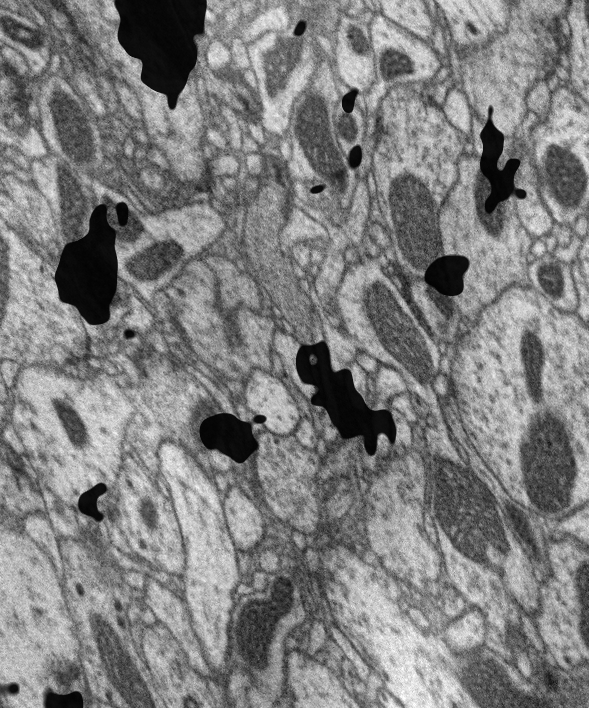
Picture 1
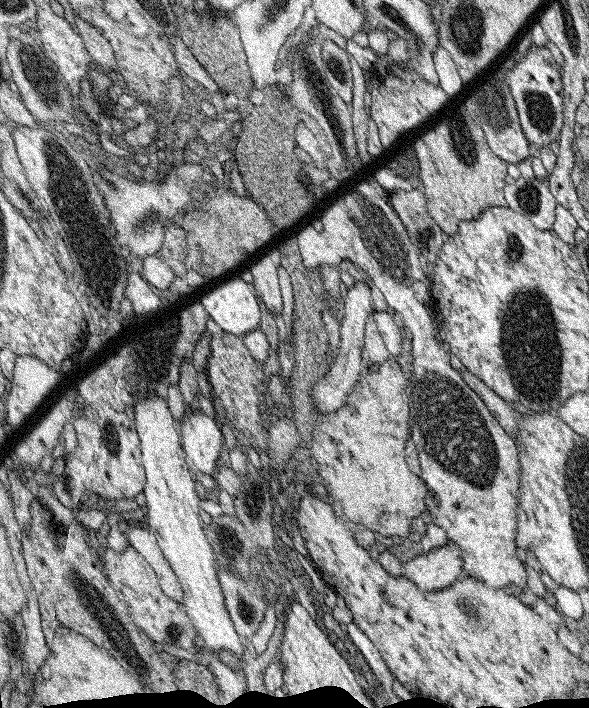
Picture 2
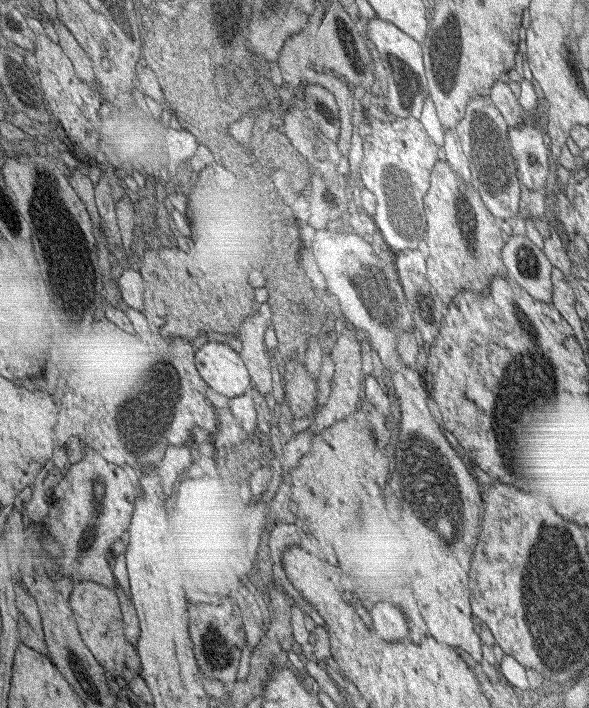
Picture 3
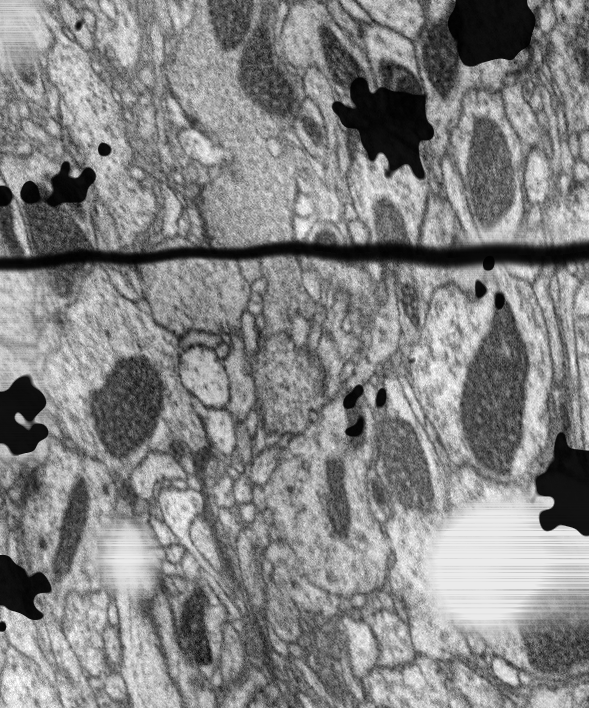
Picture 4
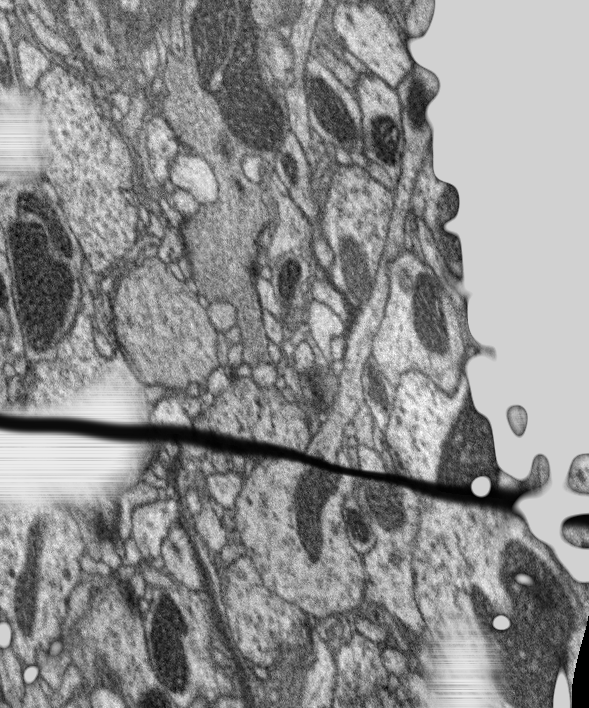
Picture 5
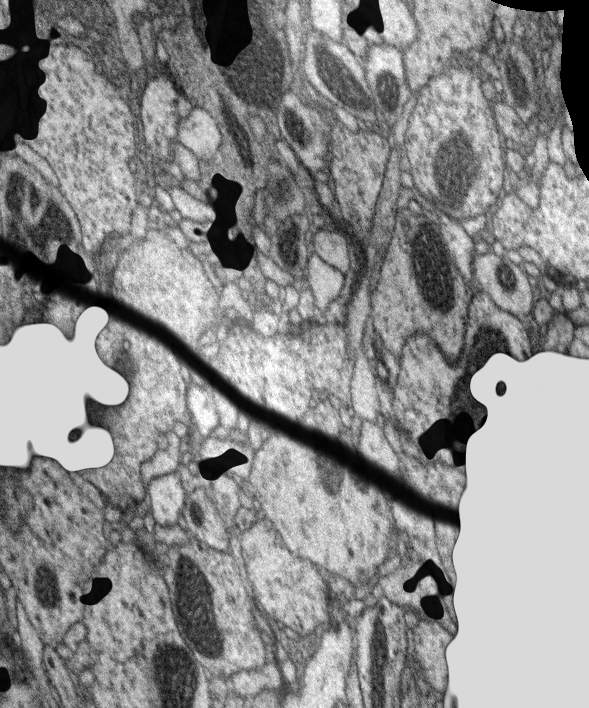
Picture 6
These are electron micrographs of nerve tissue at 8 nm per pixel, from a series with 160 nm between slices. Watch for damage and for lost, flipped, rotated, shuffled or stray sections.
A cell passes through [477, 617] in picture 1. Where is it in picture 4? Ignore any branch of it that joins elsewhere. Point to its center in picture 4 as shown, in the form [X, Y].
[364, 647]

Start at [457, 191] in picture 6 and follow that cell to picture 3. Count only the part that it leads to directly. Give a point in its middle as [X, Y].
[483, 134]

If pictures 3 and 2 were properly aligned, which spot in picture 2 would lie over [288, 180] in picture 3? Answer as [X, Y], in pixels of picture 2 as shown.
[304, 140]

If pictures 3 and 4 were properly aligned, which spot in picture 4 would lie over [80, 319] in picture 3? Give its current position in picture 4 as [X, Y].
[78, 282]

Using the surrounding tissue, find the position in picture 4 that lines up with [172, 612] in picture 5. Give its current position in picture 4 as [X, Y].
[194, 585]

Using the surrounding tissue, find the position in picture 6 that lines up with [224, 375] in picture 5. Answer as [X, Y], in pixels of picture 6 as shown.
[233, 339]

